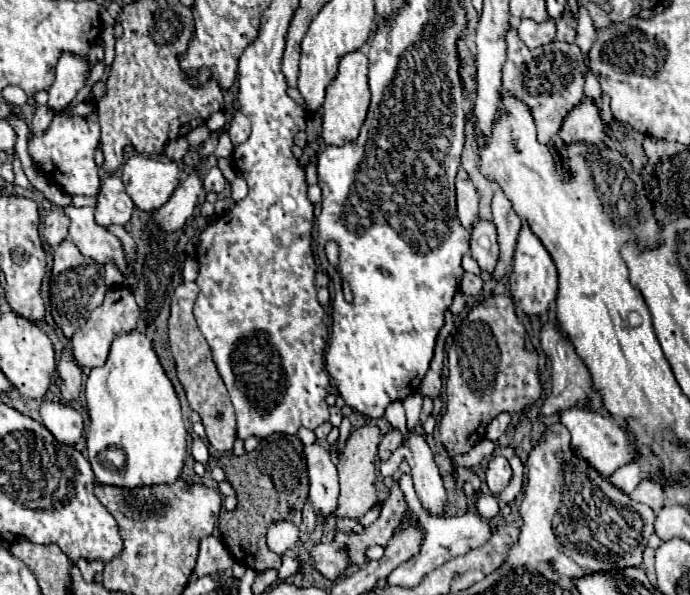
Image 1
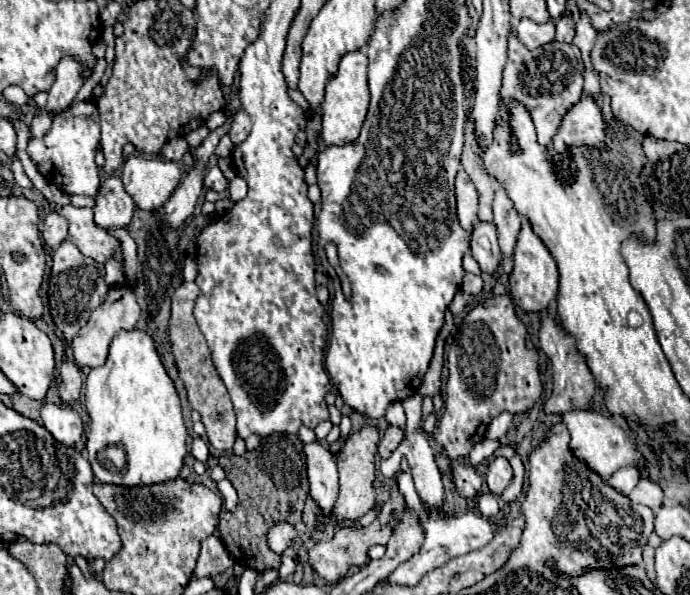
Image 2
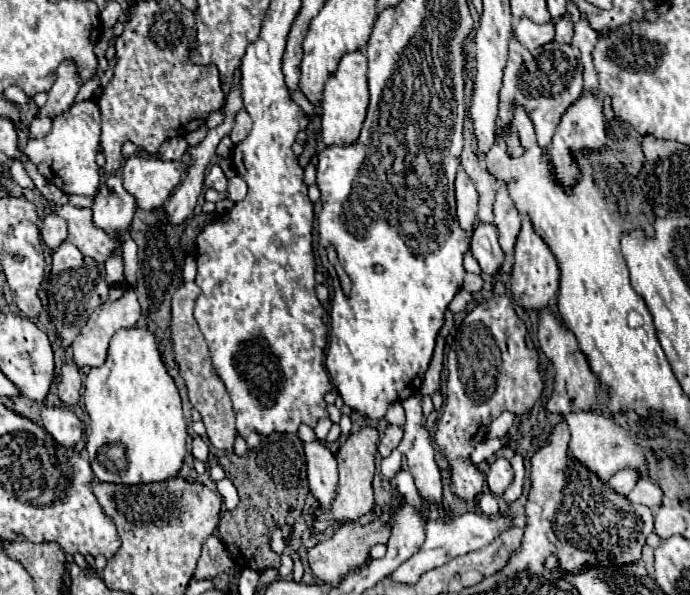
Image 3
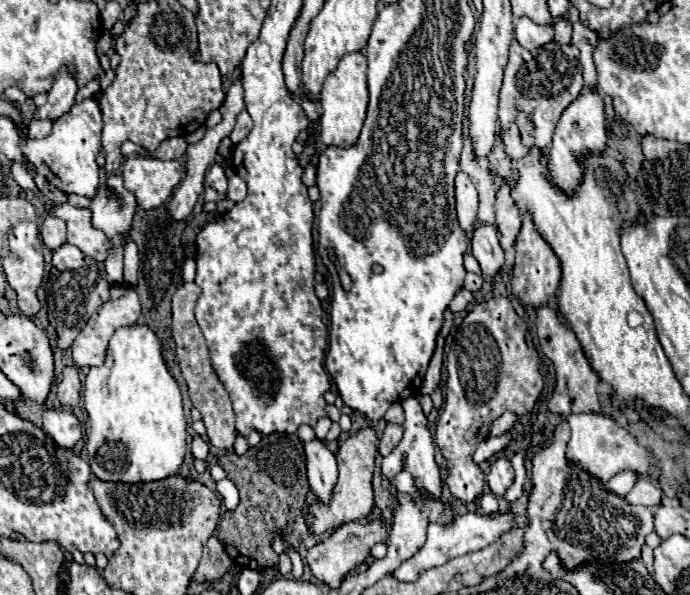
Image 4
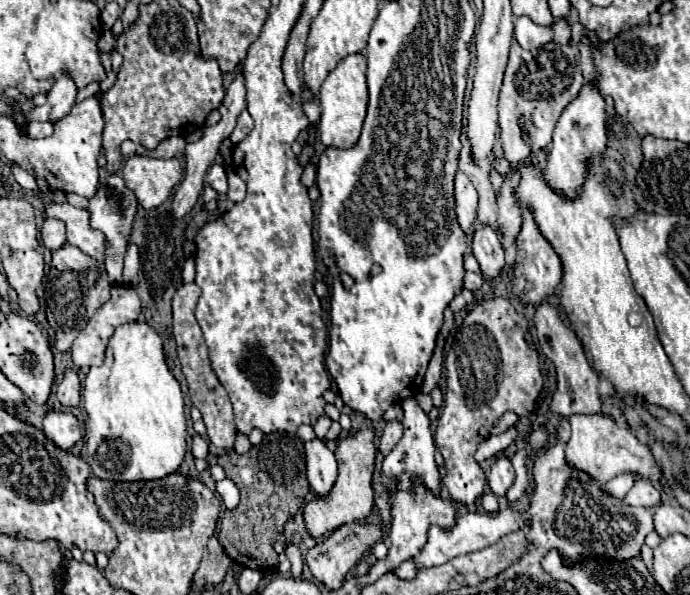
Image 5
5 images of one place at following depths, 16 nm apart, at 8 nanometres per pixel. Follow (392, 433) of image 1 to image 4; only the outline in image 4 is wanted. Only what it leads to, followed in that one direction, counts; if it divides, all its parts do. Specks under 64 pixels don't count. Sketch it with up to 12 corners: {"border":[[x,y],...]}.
{"border":[[386,424],[378,450],[388,456],[402,440],[400,424]]}

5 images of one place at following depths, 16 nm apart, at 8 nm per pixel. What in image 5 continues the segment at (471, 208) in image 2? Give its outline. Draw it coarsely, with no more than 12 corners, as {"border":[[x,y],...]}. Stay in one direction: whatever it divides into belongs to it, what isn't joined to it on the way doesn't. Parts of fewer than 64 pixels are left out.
{"border":[[456,172],[456,216],[464,232],[474,226],[478,192]]}

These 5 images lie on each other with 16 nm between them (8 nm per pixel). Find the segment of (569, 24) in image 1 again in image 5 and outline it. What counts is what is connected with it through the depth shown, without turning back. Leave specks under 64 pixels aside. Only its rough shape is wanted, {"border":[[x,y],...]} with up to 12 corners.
{"border":[[566,20],[554,22],[554,42],[570,42],[570,24]]}

